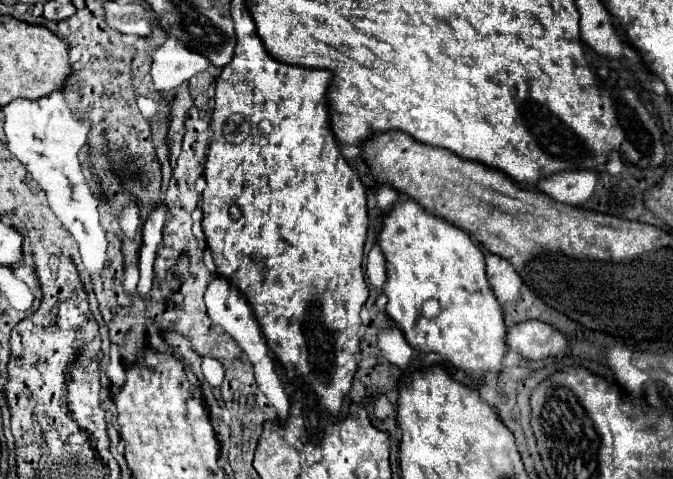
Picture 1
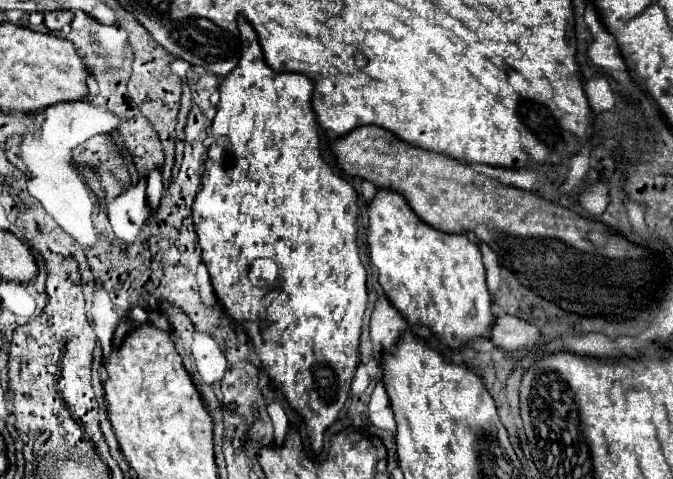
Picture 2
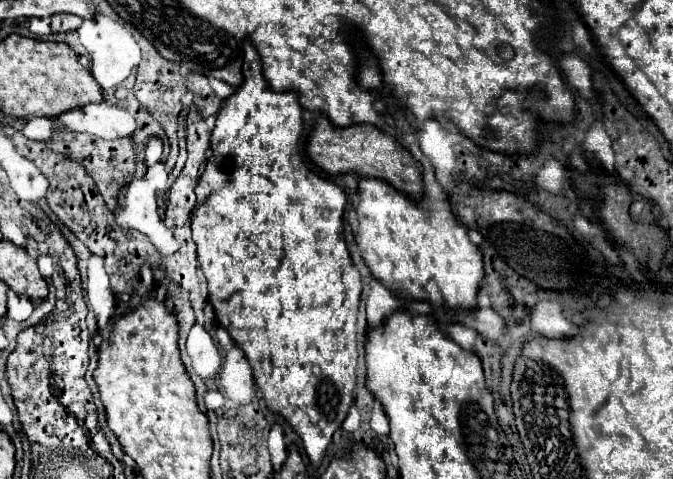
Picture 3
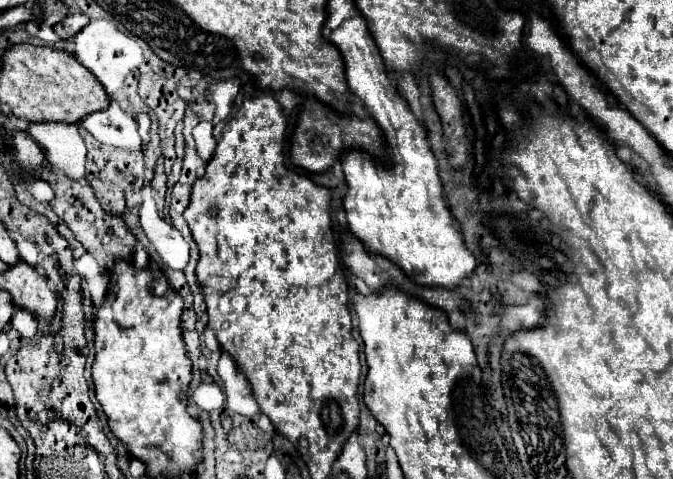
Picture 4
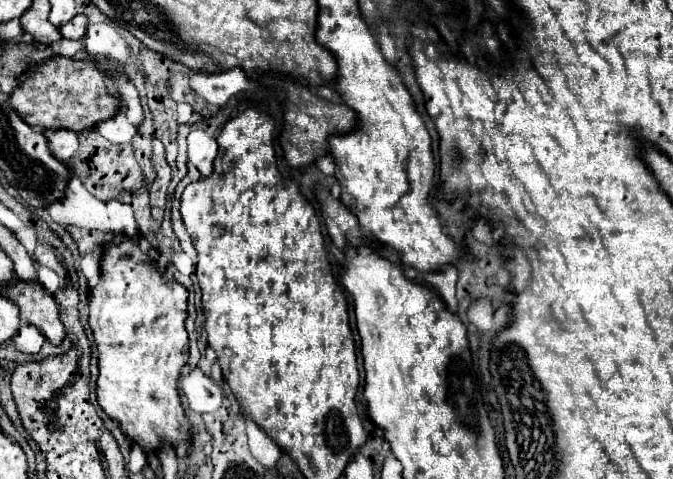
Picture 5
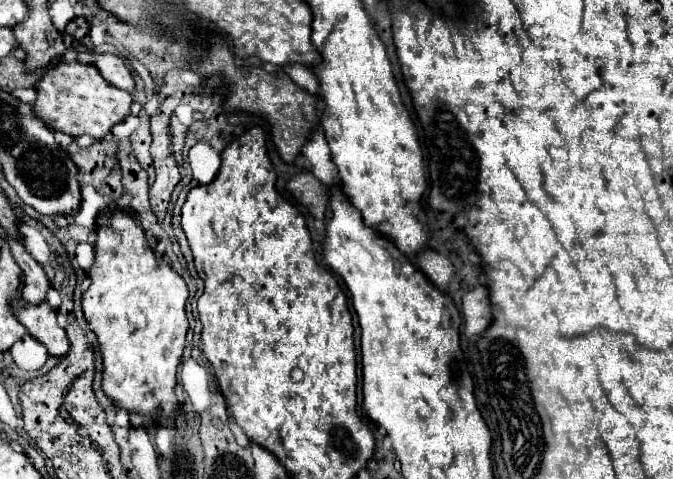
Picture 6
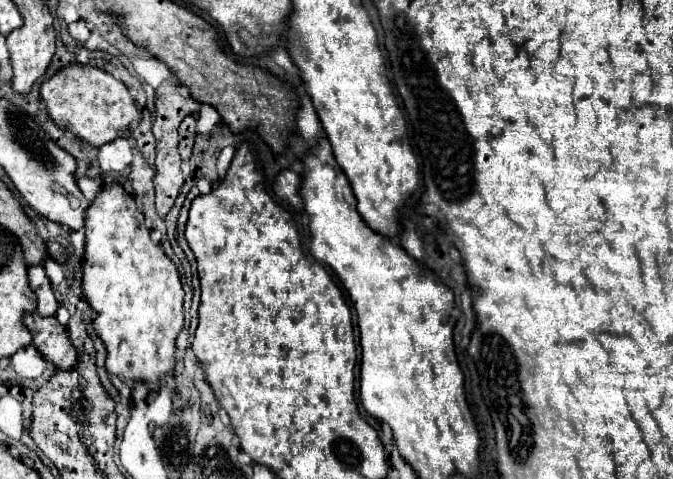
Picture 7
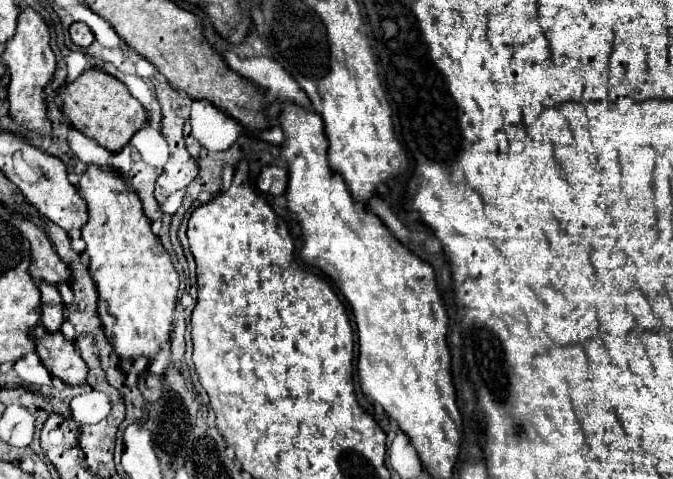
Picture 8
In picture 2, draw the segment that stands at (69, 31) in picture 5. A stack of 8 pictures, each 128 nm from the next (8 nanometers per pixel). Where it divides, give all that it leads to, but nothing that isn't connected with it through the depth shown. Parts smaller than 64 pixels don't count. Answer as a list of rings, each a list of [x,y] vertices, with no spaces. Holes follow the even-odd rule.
[[[58,10],[58,12],[46,12],[44,14],[44,24],[48,26],[48,30],[56,32],[62,30],[66,24],[70,24],[74,18],[72,10]]]

